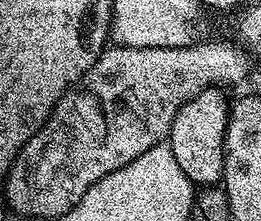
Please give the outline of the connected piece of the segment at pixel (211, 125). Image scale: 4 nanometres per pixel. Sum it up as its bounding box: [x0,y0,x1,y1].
[169,87,229,187]

